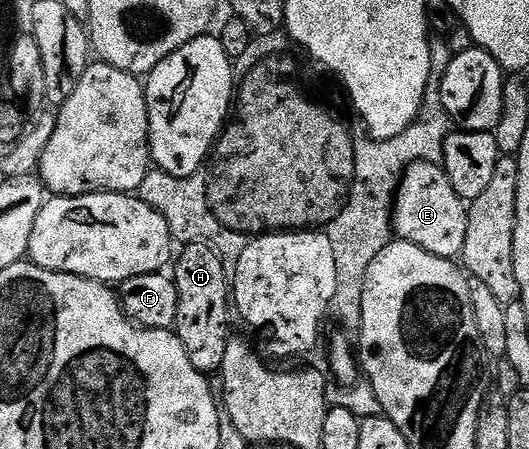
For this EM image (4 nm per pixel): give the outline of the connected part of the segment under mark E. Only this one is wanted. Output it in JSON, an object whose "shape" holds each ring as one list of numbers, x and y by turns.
{"shape":[[414,162,402,176,398,187,398,196,395,198,393,230,399,240,410,241,414,246,428,251,429,254,440,258,453,260,461,256,464,247,464,238,467,235,467,204,457,195,449,181,449,177,443,166,432,162]]}

